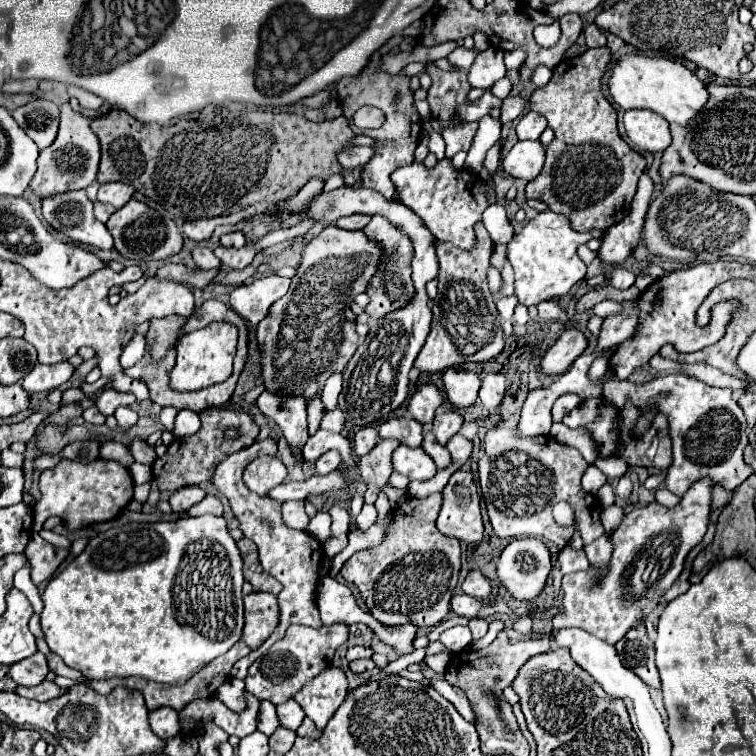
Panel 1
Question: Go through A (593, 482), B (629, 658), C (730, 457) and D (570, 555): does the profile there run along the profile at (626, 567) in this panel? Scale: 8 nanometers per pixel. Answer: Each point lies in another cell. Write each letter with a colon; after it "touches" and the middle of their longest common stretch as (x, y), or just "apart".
A: apart
B: touches (628, 630)
C: touches (699, 480)
D: touches (576, 571)

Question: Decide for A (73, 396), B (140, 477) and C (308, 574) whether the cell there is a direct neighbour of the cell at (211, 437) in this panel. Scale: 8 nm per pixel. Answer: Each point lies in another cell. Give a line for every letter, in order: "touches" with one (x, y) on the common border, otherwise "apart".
A: apart
B: touches (151, 473)
C: touches (230, 455)

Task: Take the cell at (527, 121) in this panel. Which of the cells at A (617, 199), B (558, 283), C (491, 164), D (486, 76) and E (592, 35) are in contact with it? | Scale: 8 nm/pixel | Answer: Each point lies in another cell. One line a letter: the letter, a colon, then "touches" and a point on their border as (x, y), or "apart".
A: touches (542, 116)
B: apart
C: apart
D: apart
E: apart

